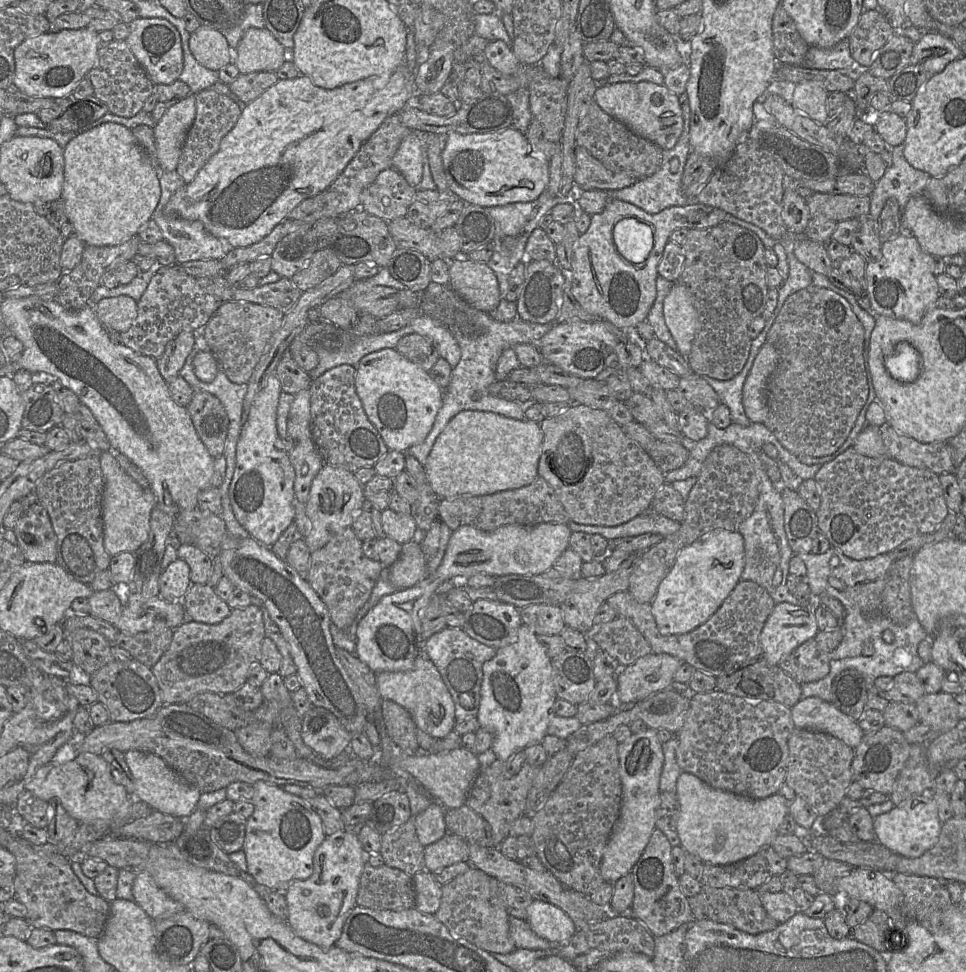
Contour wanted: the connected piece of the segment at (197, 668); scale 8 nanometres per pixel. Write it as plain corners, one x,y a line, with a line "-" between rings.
254,604
233,609
228,617
215,625
185,621
174,630
169,648
151,668
160,688
163,704
188,704
194,696
205,692
216,694
236,692
247,682
252,665
259,662
265,634
262,612

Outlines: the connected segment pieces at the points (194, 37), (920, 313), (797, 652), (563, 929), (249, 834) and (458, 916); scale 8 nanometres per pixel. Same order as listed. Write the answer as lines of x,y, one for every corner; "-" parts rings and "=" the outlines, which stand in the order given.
200,26
190,34
189,48
196,61
207,69
219,71
233,61
232,50
222,32
=
901,234
882,243
881,258
866,264
865,280
866,294
877,315
905,320
913,324
918,324
929,310
936,307
936,301
940,296
936,276
933,274
933,256
921,249
915,237
=
810,639
782,658
777,666
802,685
826,677
831,660
830,654
820,650
815,640
=
541,900
529,905
526,922
536,935
554,946
567,944
576,932
574,922
563,910
=
258,781
254,786
254,811
247,818
243,850
247,872
259,885
270,889
286,888
295,880
309,878
314,869
313,856
326,834
320,816
300,796
290,794
281,786
=
475,867
442,885
440,906
434,916
455,936
491,954
517,949
509,935
510,915
501,899
499,881

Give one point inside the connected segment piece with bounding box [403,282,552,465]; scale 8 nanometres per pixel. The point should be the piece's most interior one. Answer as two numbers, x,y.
469,388

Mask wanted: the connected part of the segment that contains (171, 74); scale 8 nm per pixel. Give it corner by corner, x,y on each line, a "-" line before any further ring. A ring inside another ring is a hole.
138,17
129,23
129,35
125,40
153,84
171,84
178,80
183,70
181,36
169,21

